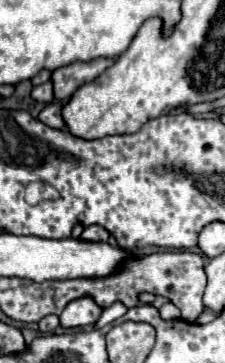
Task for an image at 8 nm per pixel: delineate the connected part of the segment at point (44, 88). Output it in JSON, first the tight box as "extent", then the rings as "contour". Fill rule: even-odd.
{"extent":[32,81,54,103],"contour":[[[48,81],[48,83],[42,83],[42,85],[34,87],[32,89],[32,99],[40,101],[40,103],[52,103],[52,99],[54,99],[54,95],[52,95],[52,83]]]}

